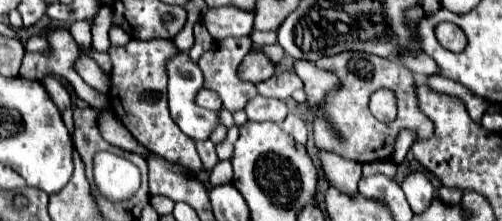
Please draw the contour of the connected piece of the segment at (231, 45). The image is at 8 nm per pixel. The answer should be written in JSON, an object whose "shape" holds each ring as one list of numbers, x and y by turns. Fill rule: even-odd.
{"shape":[[228,37,228,39,222,39,222,41,216,41,198,61,202,73,204,73,204,87,206,89,212,89,220,95,224,107,230,111,230,113,236,113,236,111,242,111,248,103,248,99,252,99,252,95,258,95,256,91,256,85,252,83,246,83,238,77,238,65,240,61,244,59,244,55,250,51,252,47,252,39,250,37,240,37,240,39,234,39,234,37]]}

